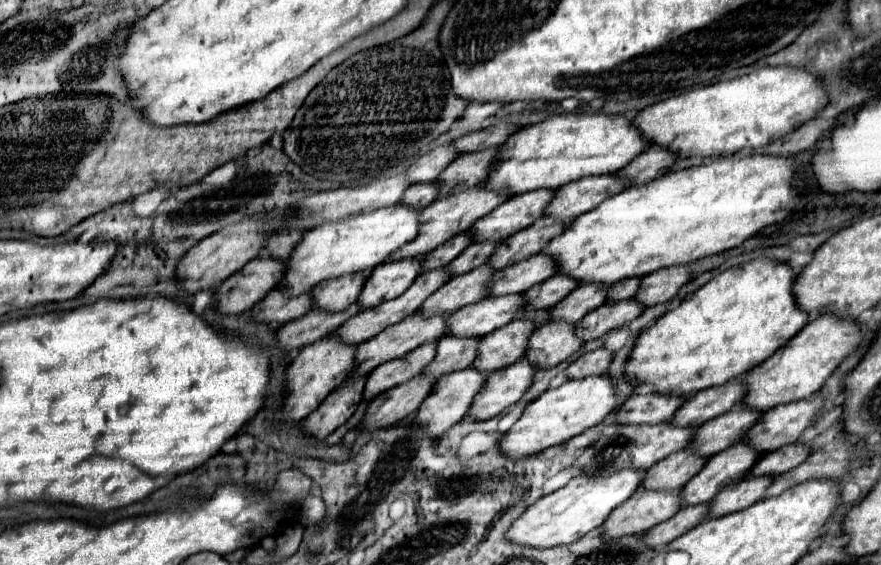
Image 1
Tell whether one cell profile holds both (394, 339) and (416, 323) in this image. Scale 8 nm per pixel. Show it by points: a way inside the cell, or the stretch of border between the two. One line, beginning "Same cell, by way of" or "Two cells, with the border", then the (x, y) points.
Same cell, by way of (406, 335)

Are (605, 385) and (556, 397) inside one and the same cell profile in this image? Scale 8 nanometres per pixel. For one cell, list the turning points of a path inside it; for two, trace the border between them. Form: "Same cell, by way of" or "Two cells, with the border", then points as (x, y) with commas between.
Same cell, by way of (584, 399), (562, 393)

